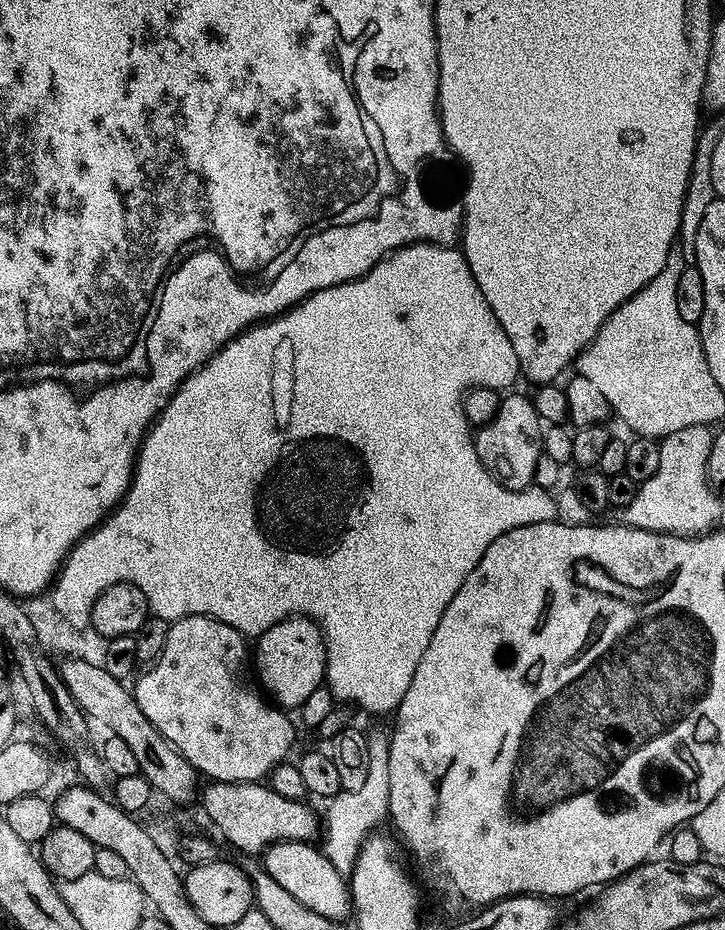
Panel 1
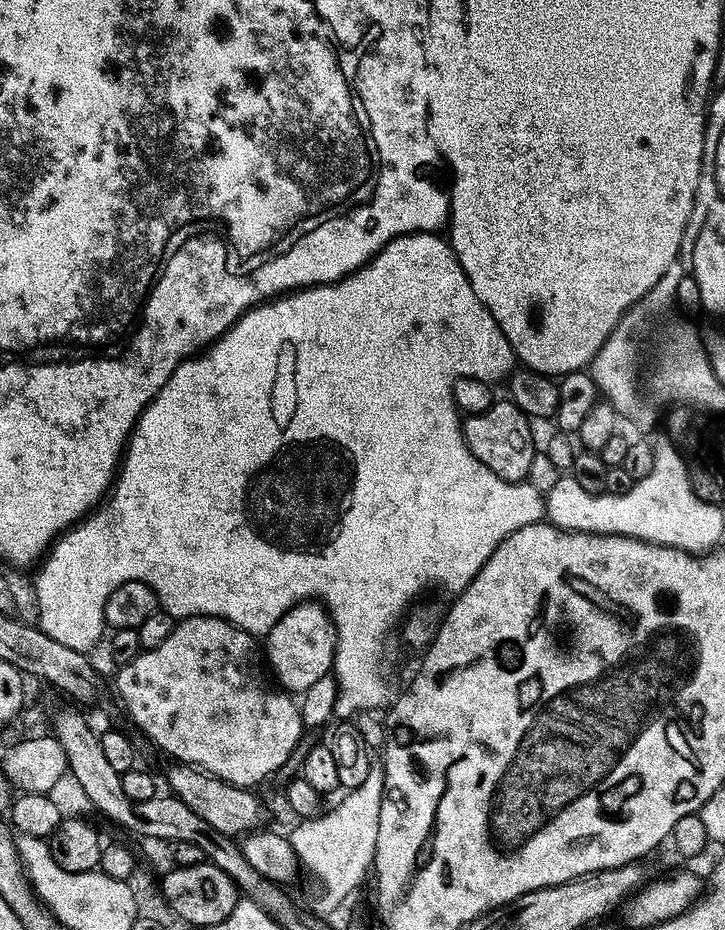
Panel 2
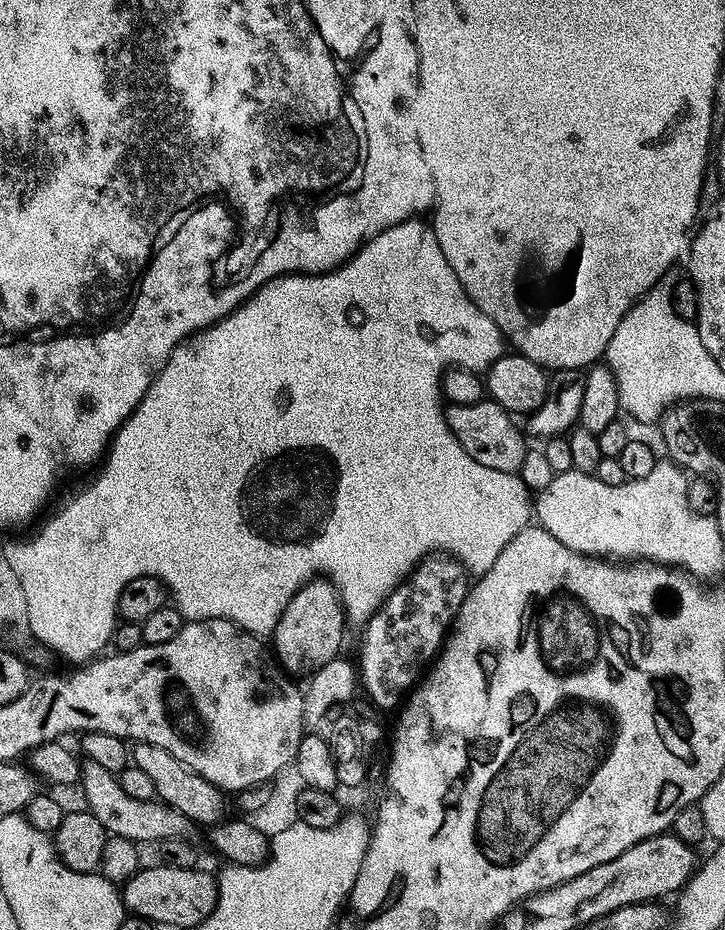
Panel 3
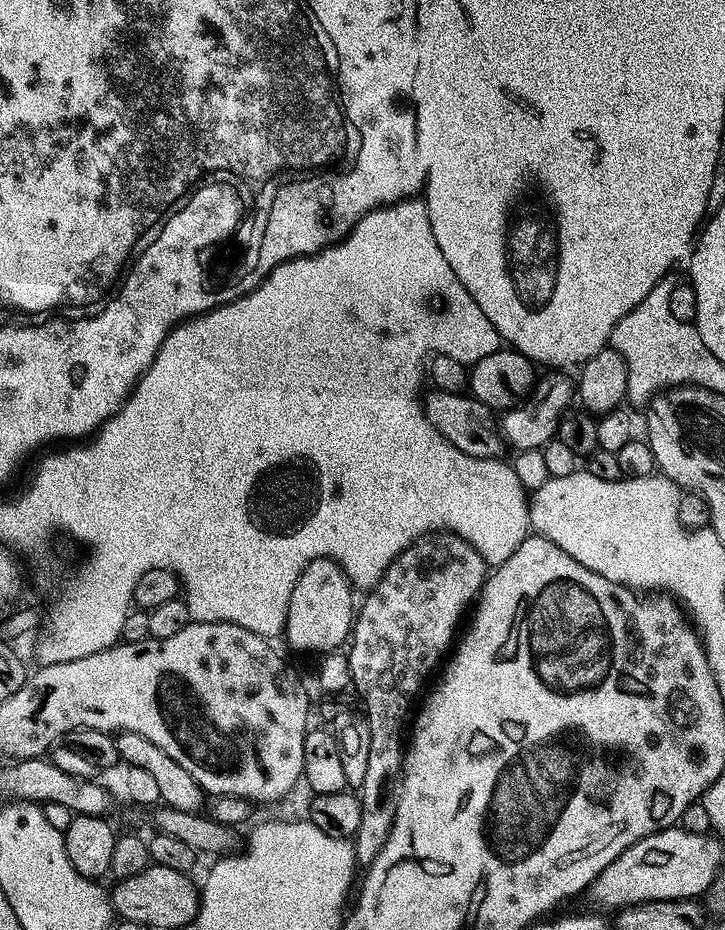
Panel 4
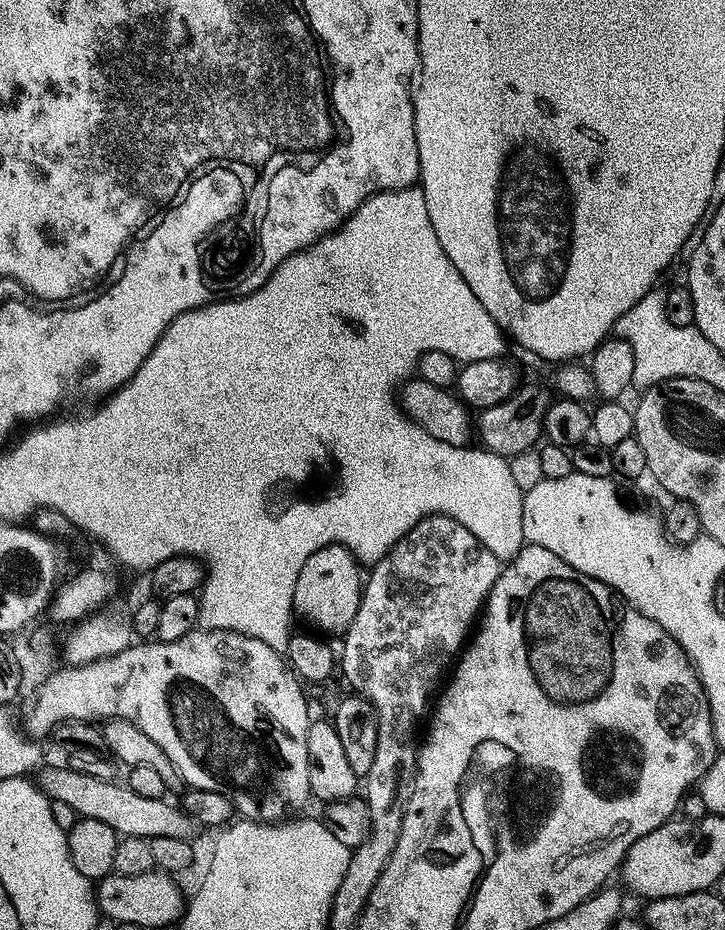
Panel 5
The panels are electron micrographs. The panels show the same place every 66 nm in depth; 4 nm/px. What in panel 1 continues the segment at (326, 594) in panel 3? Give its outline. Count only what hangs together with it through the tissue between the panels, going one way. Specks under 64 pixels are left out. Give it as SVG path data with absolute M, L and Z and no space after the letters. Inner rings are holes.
M300 614L271 624L255 637L254 672L258 680L260 675L263 691L281 709L299 709L325 679L325 644L319 627Z

